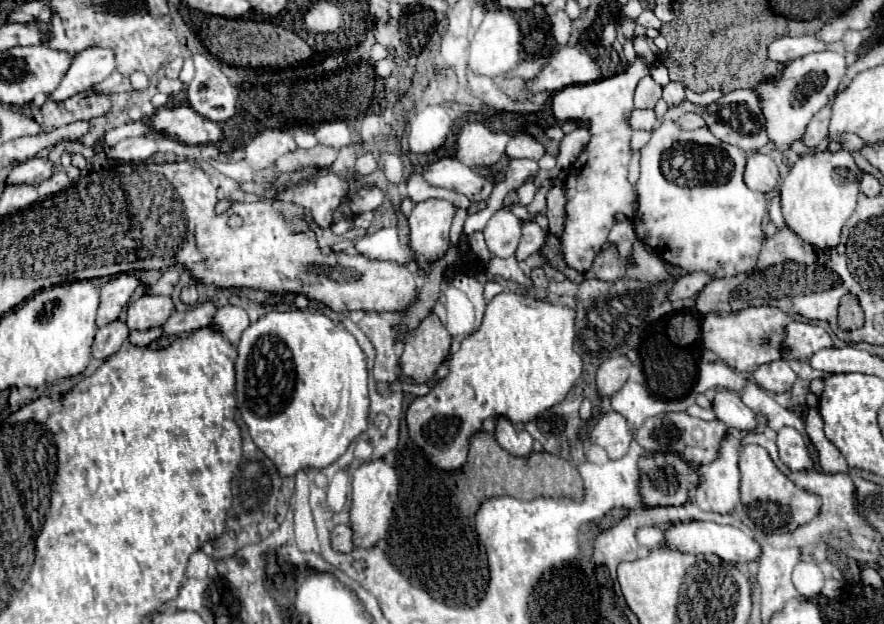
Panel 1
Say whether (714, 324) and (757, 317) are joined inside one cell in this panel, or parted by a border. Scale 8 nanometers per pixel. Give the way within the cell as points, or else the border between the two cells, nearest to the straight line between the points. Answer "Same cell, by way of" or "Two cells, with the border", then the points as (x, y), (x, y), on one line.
Same cell, by way of (735, 323)

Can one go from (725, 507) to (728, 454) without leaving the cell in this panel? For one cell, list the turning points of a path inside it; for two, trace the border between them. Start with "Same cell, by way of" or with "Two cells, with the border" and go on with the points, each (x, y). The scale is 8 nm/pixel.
Same cell, by way of (730, 481)

